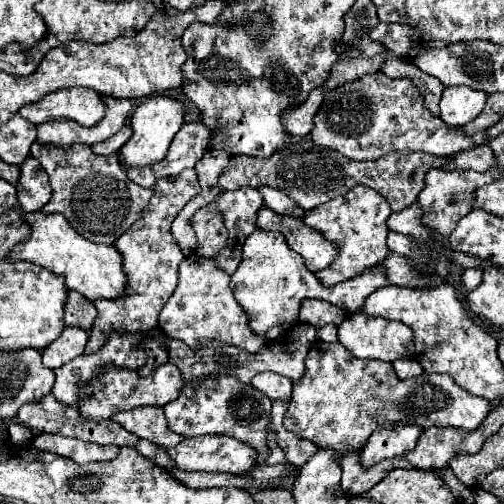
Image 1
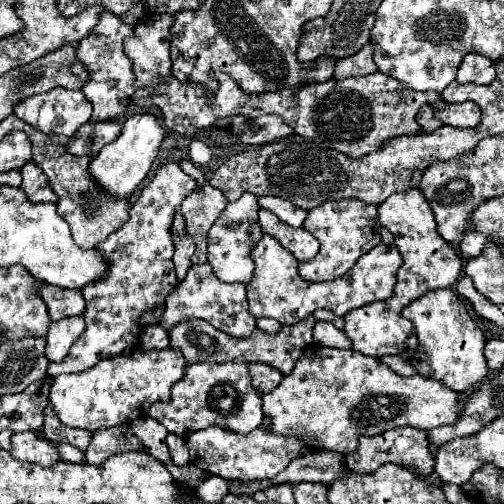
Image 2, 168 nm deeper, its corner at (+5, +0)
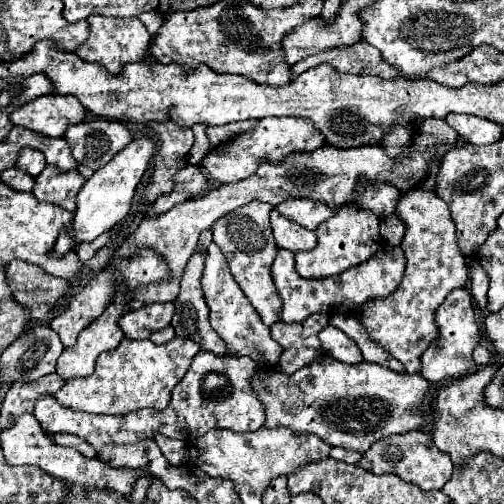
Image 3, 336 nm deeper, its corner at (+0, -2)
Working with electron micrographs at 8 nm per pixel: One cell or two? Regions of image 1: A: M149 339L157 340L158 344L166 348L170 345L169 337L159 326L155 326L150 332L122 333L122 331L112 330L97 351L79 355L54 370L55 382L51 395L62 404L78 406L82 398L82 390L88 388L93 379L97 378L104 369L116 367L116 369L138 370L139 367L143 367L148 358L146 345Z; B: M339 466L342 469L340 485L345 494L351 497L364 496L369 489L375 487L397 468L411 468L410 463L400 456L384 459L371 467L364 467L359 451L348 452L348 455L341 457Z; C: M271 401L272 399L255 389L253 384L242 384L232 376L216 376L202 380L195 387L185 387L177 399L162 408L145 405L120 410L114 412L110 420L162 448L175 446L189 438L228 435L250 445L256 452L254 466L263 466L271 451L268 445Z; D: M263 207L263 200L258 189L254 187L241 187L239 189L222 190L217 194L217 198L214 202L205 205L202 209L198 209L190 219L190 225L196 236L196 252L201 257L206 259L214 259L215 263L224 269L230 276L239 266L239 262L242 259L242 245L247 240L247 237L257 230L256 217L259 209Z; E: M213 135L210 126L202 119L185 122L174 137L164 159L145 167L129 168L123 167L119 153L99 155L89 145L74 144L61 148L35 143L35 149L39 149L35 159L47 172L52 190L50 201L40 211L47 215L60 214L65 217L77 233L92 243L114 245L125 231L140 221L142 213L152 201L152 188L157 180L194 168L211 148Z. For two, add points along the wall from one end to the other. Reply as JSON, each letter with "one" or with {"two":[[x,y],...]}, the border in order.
{"A":"one","B":"one","C":{"two":[[162,408],[167,426],[184,438]]},"D":{"two":[[215,202],[227,231],[227,239],[226,246],[214,258]]},"E":{"two":[[126,168],[125,174],[131,180],[140,186],[151,188]]}}

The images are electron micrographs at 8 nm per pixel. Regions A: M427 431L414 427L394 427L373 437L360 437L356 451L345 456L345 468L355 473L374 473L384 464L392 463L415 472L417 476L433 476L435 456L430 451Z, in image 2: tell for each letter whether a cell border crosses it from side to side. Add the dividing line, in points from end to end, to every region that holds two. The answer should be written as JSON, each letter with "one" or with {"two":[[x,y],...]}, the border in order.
{"A":"one"}

